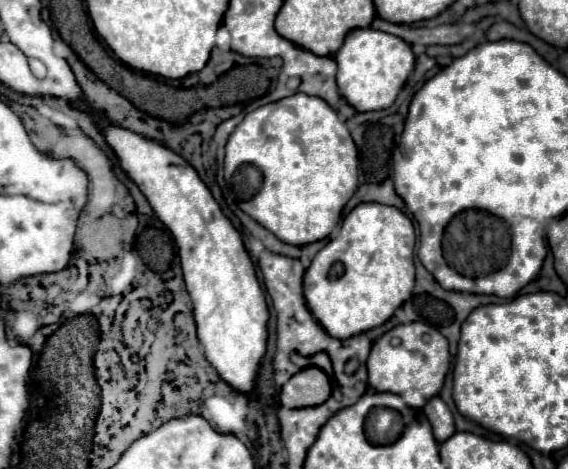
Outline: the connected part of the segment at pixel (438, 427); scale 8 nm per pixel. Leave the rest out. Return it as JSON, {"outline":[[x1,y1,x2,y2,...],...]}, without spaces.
{"outline":[[432,397,432,401,428,401,428,405,424,405,424,415,428,417,428,421,432,425,432,433,438,443,444,443,456,431,452,413,440,397]]}

